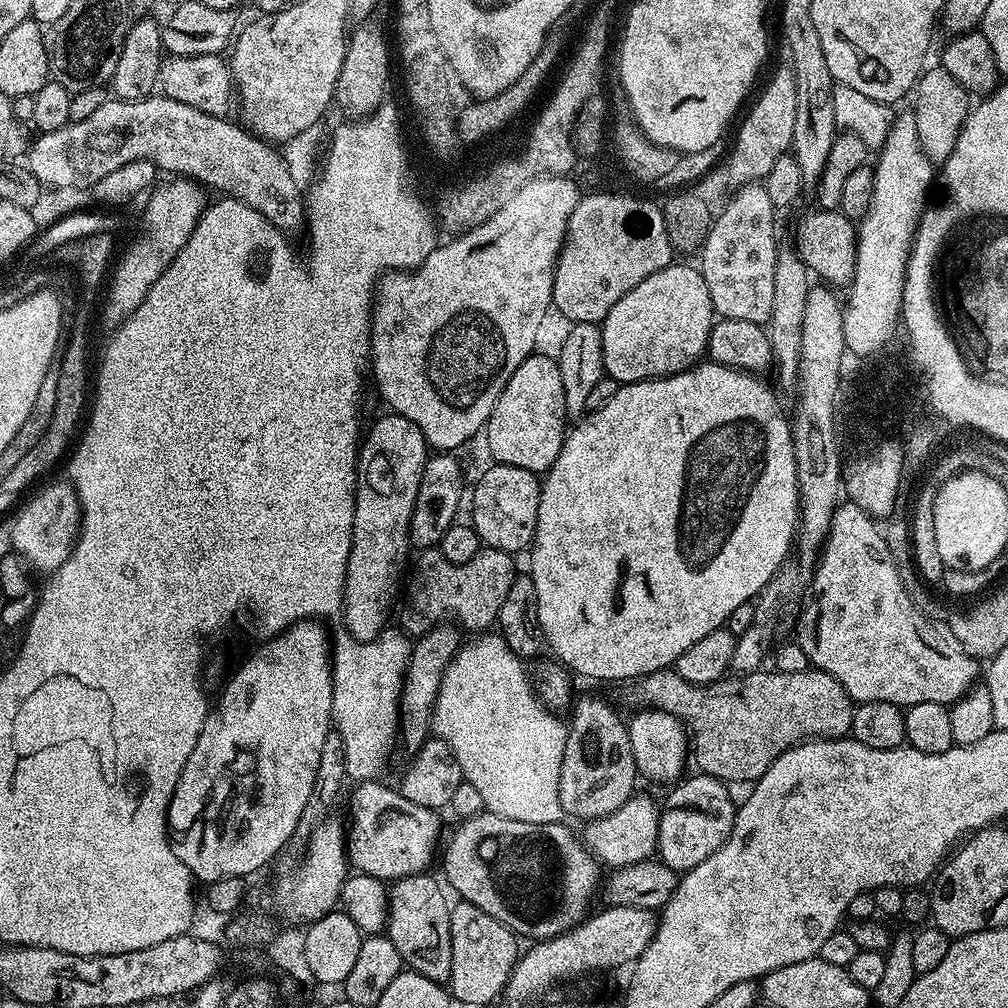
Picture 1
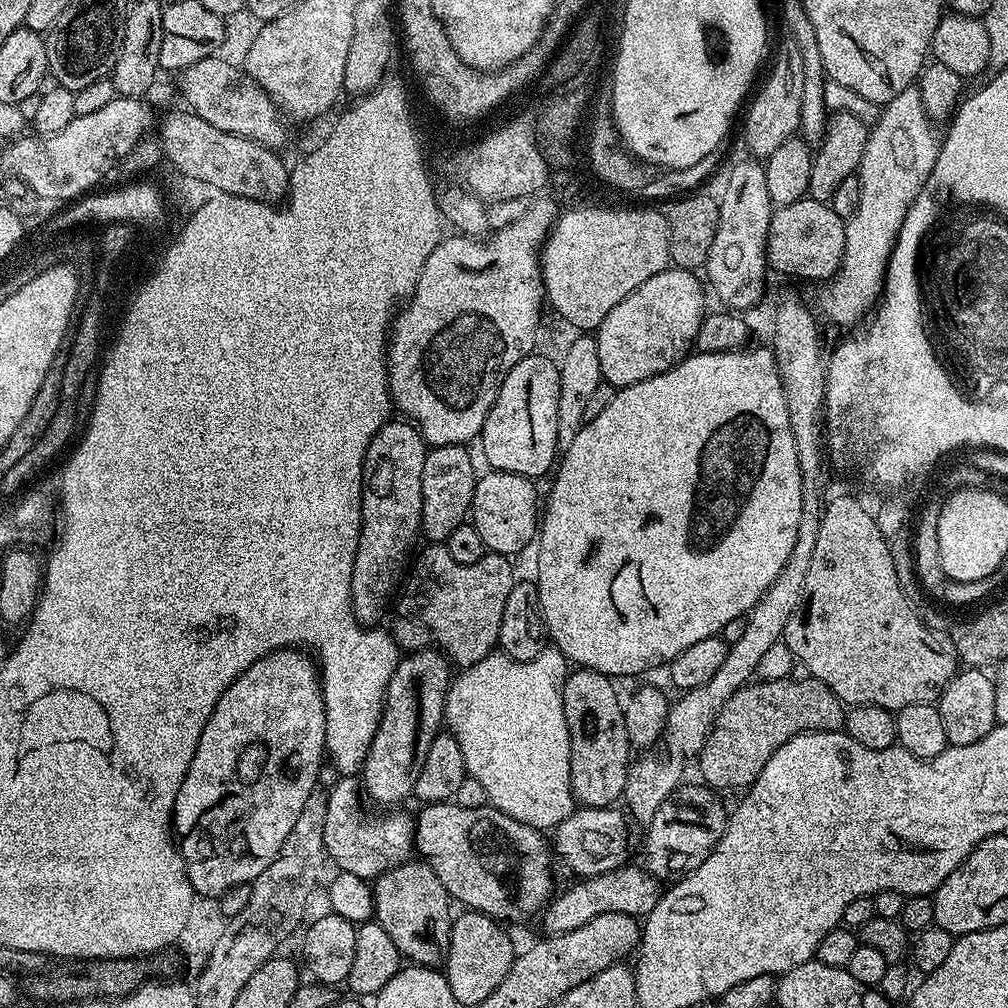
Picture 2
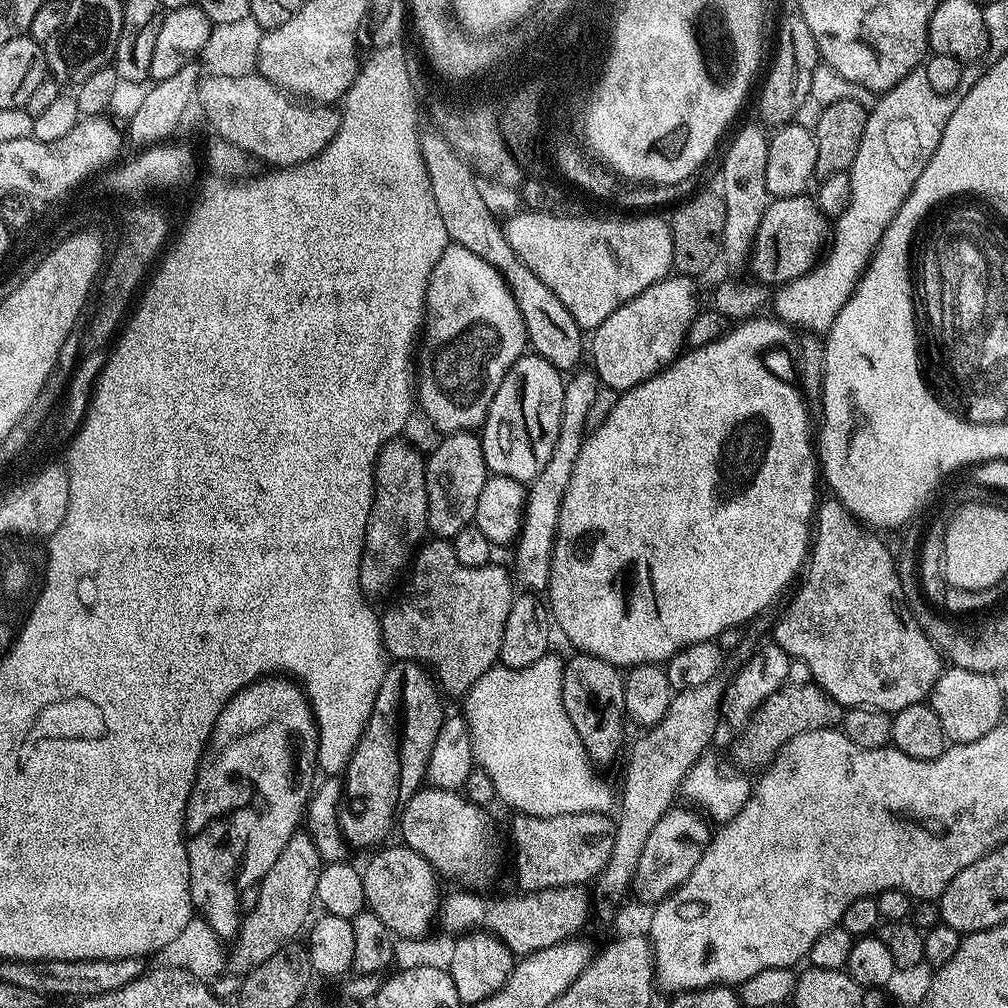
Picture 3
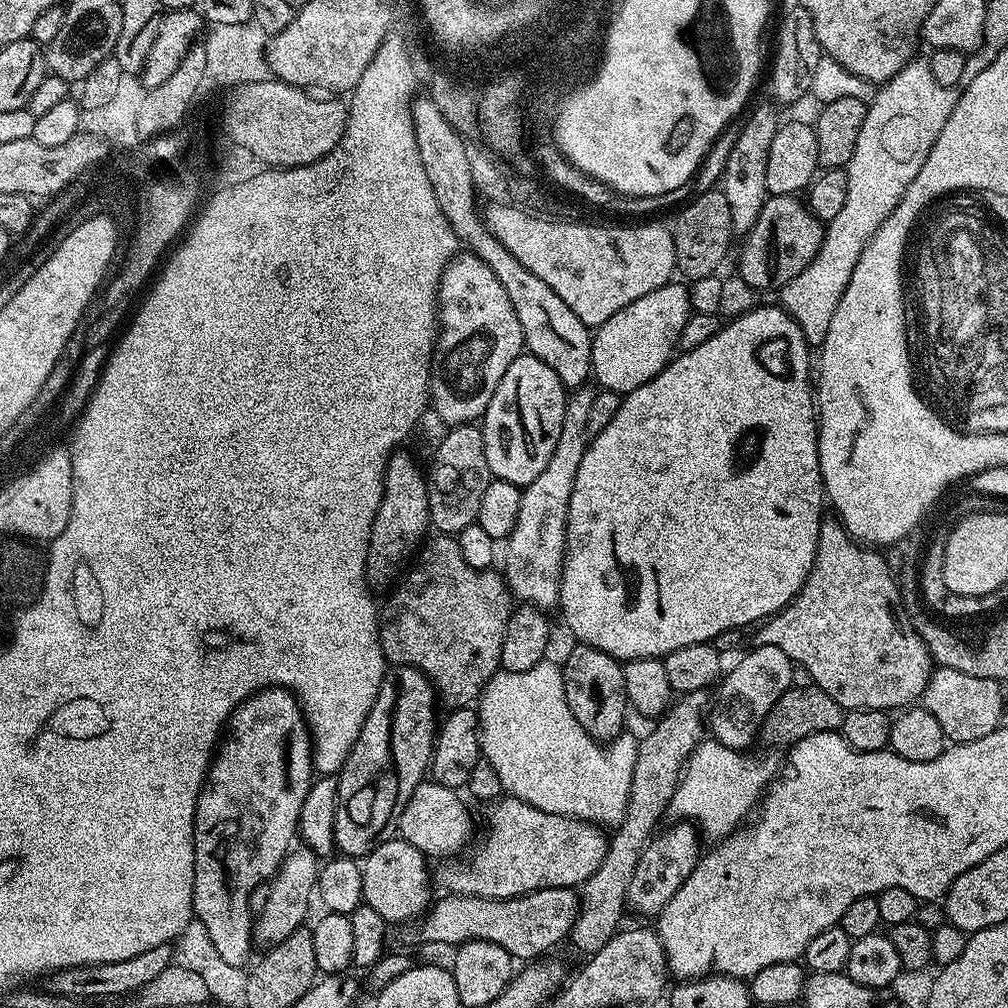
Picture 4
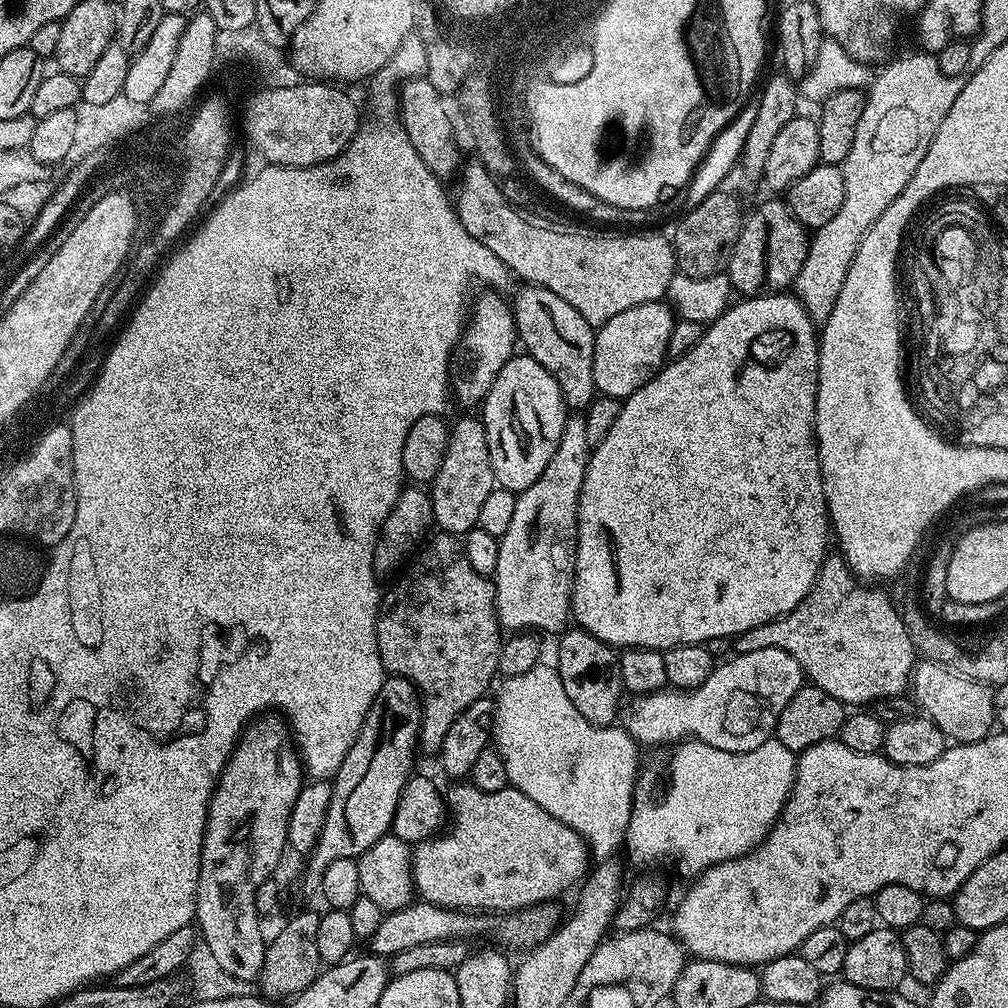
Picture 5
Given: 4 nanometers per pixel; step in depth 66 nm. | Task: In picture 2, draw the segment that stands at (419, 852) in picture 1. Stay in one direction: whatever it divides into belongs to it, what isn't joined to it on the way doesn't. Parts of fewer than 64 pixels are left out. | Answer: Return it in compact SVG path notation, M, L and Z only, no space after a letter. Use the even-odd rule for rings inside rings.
M340 776L335 785L327 789L326 820L323 827L327 859L341 872L349 872L359 880L375 881L388 868L403 864L413 855L416 825L404 810L388 810L377 820L364 820L360 809L360 796L356 776ZM356 788L357 792L356 793ZM360 795L360 796L359 796Z

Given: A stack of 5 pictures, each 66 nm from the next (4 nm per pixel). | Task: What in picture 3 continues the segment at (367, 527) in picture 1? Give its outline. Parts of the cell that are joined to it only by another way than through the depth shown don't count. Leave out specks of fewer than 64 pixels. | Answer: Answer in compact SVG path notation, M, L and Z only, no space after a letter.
M404 438L386 442L380 448L376 469L372 472L372 513L360 563L360 589L365 597L386 595L396 575L409 567L414 553L425 539L428 532L425 463L422 452L420 456L419 450L407 444Z

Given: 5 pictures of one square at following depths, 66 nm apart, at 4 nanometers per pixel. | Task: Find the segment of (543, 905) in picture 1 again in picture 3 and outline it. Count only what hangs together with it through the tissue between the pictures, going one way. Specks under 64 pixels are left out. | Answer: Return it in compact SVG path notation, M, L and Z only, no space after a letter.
M431 786L421 787L419 792L415 792L408 801L405 802L404 807L398 817L398 836L400 836L403 843L418 854L422 854L422 858L426 858L426 862L430 862L430 866L439 874L445 881L457 880L457 885L463 886L468 890L484 890L488 883L495 878L500 872L500 836L496 833L496 824L492 821L491 811L487 807L480 807L477 804L472 804L471 801L461 794L459 791L451 792L450 790L442 790L441 788L434 788Z

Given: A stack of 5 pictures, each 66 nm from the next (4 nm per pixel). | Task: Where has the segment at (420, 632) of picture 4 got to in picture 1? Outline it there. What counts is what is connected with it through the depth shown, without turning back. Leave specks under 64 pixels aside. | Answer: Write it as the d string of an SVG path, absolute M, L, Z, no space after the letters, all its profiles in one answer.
M439 547L423 549L419 555L416 565L415 560L411 565L410 575L406 580L408 601L404 604L404 612L408 616L416 616L420 630L451 622L461 629L469 628L475 634L480 634L499 621L502 601L518 575L518 568L512 561L515 560L513 553L484 548L474 558L470 558L470 562L461 564L449 562L441 554Z

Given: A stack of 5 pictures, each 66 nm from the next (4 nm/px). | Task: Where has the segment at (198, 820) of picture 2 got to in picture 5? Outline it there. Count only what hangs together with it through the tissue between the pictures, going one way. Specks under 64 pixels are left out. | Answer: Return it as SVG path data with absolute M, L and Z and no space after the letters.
M261 714L255 720L249 723L244 729L241 737L236 742L236 749L232 752L232 757L228 759L228 765L224 768L219 780L216 782L216 788L212 792L212 801L208 807L208 821L206 822L206 830L204 831L204 841L200 847L200 877L198 878L198 894L196 895L196 919L199 935L202 937L203 947L207 948L210 955L214 956L214 960L218 962L218 966L226 975L232 975L236 980L245 982L259 981L260 971L264 965L264 949L266 947L266 936L264 940L264 932L260 929L262 918L256 909L256 895L258 894L258 886L262 886L262 882L273 879L276 867L280 864L280 859L284 856L284 848L289 847L288 843L288 823L290 822L290 814L294 810L294 802L298 802L298 794L300 789L306 783L306 769L300 759L300 753L294 743L294 737L285 721L276 714Z

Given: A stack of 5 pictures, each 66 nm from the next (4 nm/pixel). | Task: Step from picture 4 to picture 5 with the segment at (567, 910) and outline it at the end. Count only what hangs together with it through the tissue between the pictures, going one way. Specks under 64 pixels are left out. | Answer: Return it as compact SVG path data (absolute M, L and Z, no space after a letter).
M413 902L407 908L399 908L385 914L382 922L378 922L378 930L370 938L371 955L374 957L391 958L408 947L422 943L438 943L440 940L463 940L468 936L493 936L505 944L503 947L536 948L550 934L554 934L562 923L559 903L535 904L529 908L520 908L517 912L505 912L503 915L494 912L456 912L453 908L439 908L433 904Z

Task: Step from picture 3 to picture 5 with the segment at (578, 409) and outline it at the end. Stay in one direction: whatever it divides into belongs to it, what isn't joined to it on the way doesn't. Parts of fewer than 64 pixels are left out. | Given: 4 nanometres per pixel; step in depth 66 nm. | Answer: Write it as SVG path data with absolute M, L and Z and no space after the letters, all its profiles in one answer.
M569 415L564 421L562 438L558 438L554 458L550 458L546 470L538 474L538 482L516 497L514 518L506 534L499 537L498 566L494 577L496 616L500 619L501 629L509 633L519 634L525 630L535 630L540 634L559 633L569 623L572 583L576 577L578 502L593 447L586 442L583 415Z

